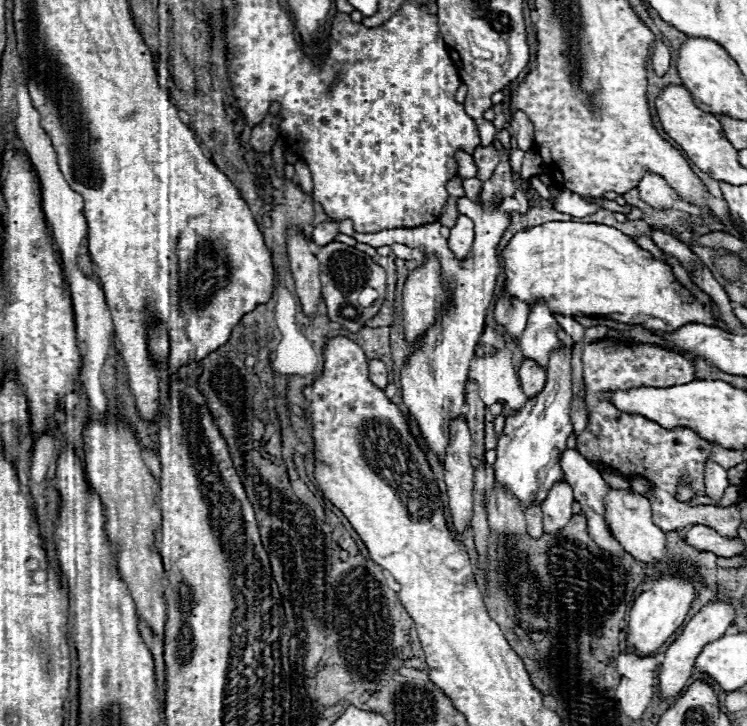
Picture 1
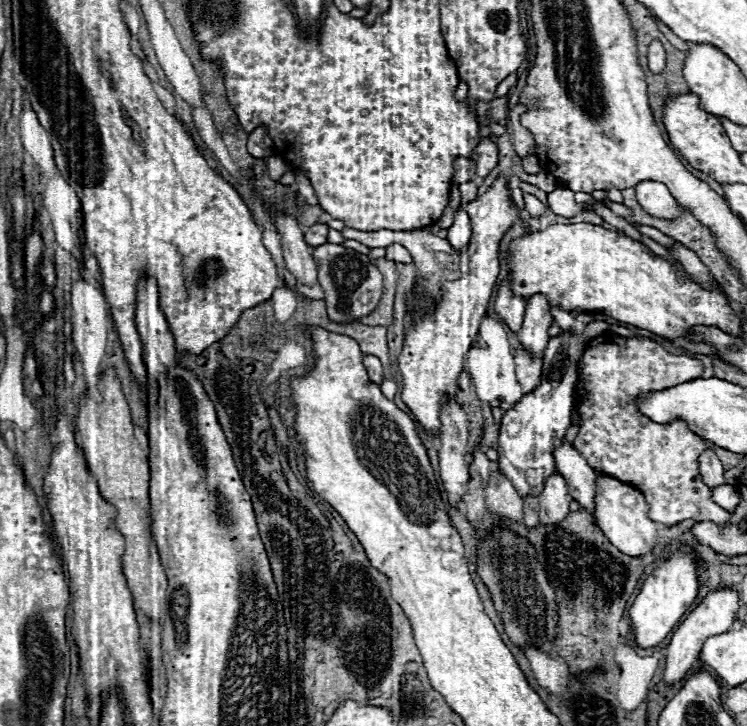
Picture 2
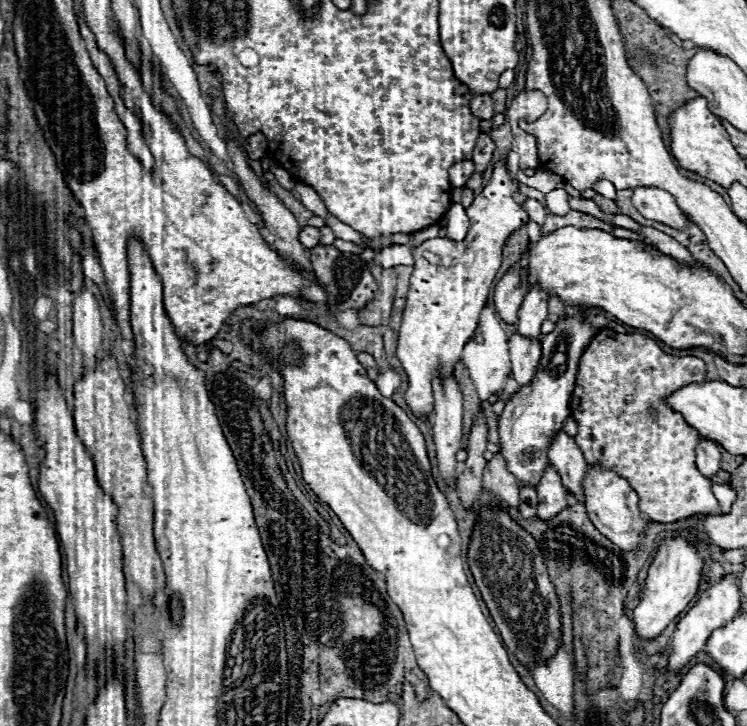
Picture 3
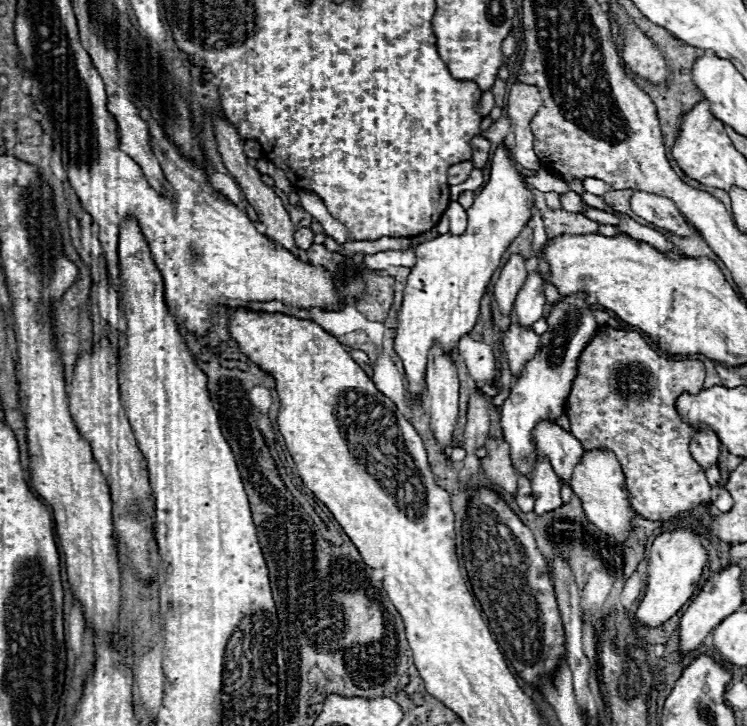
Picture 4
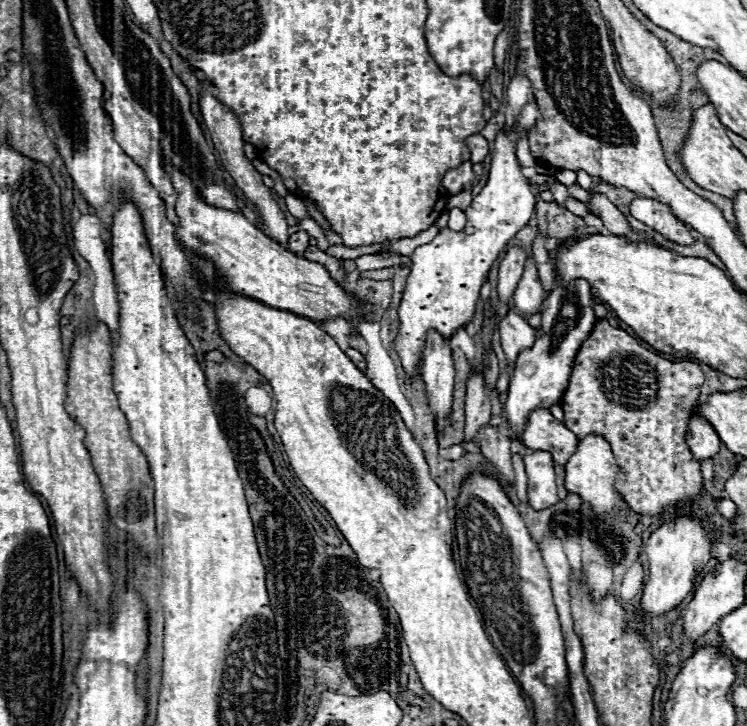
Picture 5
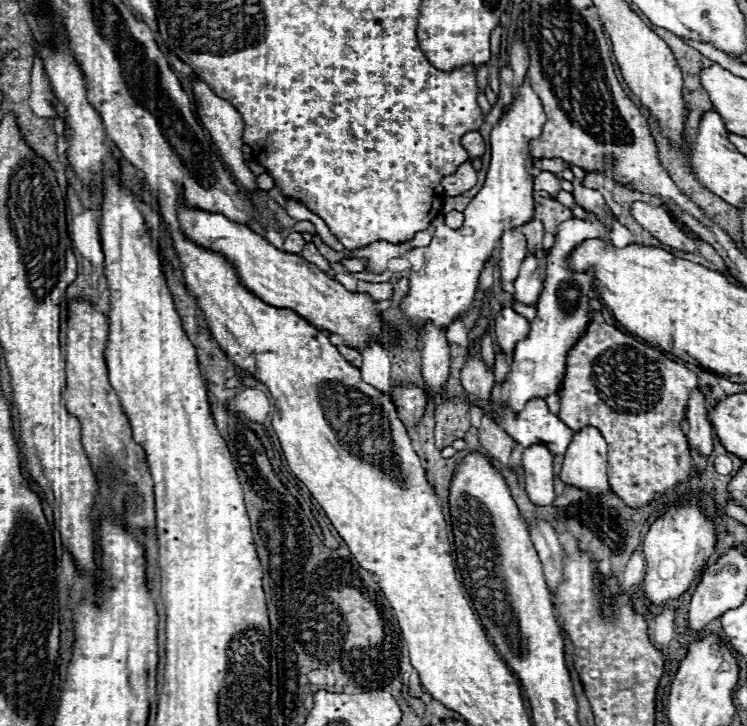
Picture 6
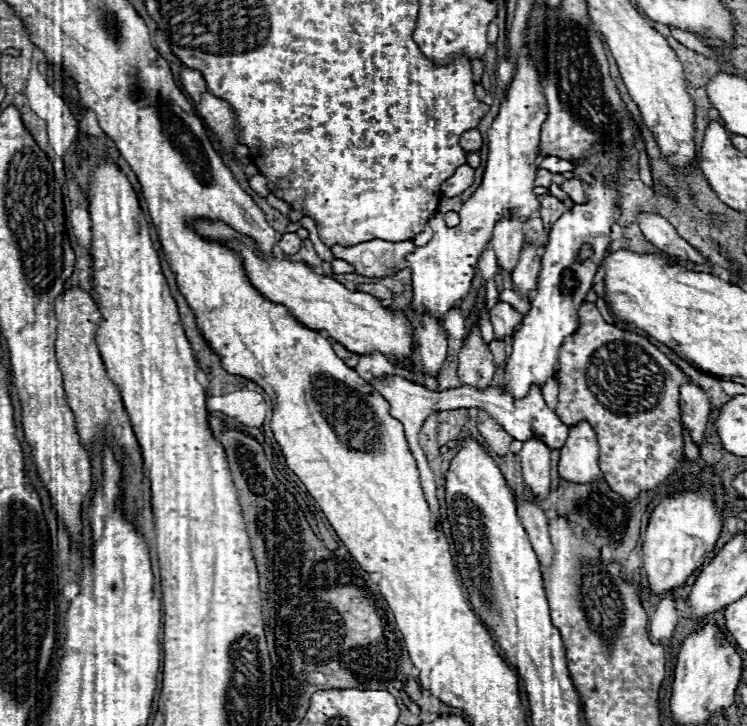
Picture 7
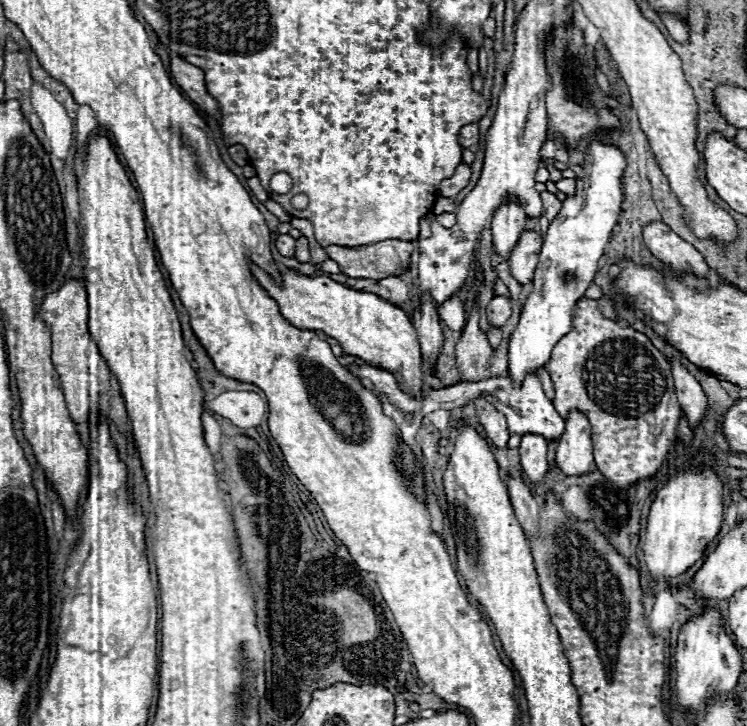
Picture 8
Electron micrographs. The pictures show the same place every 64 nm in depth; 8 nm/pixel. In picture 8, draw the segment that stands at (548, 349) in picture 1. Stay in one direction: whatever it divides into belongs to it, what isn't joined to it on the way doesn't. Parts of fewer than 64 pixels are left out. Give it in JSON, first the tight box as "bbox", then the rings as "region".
{"bbox":[510,232,542,284],"region":[[[522,232],[518,246],[510,256],[512,276],[522,284],[532,284],[534,270],[538,264],[538,252],[542,248],[542,238],[536,232]]]}

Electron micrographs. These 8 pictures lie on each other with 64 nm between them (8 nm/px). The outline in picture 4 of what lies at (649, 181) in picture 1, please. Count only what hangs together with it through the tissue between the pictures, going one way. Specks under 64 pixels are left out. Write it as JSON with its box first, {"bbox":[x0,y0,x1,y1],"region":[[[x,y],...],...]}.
{"bbox":[630,190,692,236],"region":[[[636,190],[630,204],[632,204],[634,214],[638,214],[640,218],[644,218],[660,228],[670,230],[672,234],[688,236],[692,230],[692,226],[684,220],[684,216],[678,212],[676,204],[670,198]]]}

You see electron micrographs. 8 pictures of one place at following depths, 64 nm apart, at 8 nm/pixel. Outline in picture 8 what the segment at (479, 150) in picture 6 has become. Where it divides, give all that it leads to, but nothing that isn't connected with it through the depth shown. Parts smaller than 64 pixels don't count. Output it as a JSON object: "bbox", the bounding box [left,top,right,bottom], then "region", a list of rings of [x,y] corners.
{"bbox":[458,124,480,148],"region":[[[468,124],[468,126],[464,126],[464,128],[460,130],[458,140],[460,140],[460,146],[462,146],[462,148],[472,148],[472,146],[476,146],[478,140],[480,140],[478,124]]]}

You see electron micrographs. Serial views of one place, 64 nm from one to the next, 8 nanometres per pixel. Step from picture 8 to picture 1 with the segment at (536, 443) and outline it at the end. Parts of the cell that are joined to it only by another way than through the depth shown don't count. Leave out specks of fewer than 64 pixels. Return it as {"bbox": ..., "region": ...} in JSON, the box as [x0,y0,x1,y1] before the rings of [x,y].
{"bbox":[542,482,572,534],"region":[[[558,482],[550,488],[546,500],[542,502],[542,512],[544,512],[544,530],[546,534],[558,534],[568,526],[572,518],[572,488],[566,482]]]}

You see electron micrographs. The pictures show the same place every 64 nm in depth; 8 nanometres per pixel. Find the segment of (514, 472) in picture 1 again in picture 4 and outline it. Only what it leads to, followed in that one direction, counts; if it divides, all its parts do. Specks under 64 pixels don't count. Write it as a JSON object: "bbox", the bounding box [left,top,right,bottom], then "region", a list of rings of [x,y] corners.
{"bbox":[500,294,598,478],"region":[[[572,294],[562,298],[558,304],[552,306],[552,312],[546,320],[548,330],[540,336],[540,348],[536,356],[526,364],[524,374],[512,382],[510,396],[506,398],[500,412],[500,426],[504,432],[504,440],[510,446],[512,466],[518,474],[526,478],[532,478],[532,466],[536,464],[536,458],[542,458],[534,444],[532,432],[540,422],[554,424],[564,414],[566,398],[576,378],[578,358],[598,330],[598,324],[584,294]]]}

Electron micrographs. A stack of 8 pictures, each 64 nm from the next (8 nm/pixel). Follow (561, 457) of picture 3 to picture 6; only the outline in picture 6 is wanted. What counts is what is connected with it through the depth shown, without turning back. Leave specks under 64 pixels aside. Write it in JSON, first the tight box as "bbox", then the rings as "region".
{"bbox":[496,398,574,456],"region":[[[542,398],[528,402],[520,414],[512,414],[508,406],[502,406],[496,414],[496,422],[502,422],[506,432],[524,448],[540,442],[558,456],[566,454],[574,436],[574,432],[564,426],[558,416],[550,414]]]}

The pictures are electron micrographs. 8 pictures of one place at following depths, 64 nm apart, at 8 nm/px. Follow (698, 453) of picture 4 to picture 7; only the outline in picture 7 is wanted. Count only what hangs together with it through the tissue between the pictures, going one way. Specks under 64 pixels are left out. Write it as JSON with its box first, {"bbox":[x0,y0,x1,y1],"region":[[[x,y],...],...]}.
{"bbox":[680,382,710,446],"region":[[[688,382],[682,386],[680,390],[682,400],[680,400],[680,408],[682,408],[682,426],[688,430],[690,438],[694,440],[694,444],[702,446],[704,444],[704,434],[706,434],[706,424],[708,424],[708,416],[710,416],[710,404],[706,394],[700,390],[700,386]]]}

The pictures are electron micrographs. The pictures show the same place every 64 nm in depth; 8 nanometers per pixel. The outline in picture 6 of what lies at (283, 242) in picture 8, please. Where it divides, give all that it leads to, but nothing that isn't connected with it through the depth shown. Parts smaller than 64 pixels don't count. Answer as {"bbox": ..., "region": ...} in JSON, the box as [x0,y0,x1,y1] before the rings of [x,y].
{"bbox":[284,232,304,254],"region":[[[292,232],[290,236],[286,236],[284,240],[284,250],[290,254],[300,254],[300,250],[304,250],[304,238],[300,232]]]}

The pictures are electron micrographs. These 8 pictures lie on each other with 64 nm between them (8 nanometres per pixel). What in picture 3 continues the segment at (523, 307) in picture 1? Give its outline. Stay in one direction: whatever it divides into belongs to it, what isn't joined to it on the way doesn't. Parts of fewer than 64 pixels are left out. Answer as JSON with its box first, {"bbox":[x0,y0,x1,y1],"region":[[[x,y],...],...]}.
{"bbox":[494,264,524,326],"region":[[[516,264],[502,276],[494,290],[496,310],[502,316],[502,320],[506,320],[512,326],[518,324],[518,310],[524,300],[524,288],[524,270]]]}

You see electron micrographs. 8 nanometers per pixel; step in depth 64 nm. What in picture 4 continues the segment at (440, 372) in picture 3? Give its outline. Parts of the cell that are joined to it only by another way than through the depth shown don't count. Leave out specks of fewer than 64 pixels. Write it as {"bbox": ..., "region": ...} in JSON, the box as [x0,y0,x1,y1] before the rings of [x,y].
{"bbox":[394,148,534,398],"region":[[[498,148],[492,158],[490,180],[468,208],[466,232],[462,236],[436,236],[430,242],[416,246],[416,266],[412,268],[406,282],[394,340],[394,350],[404,364],[410,384],[410,398],[420,398],[426,392],[426,358],[432,346],[440,344],[444,354],[450,356],[456,350],[460,338],[470,334],[474,328],[490,278],[500,266],[500,258],[508,244],[530,220],[532,202],[534,198],[524,186],[520,170],[510,160],[508,150]]]}

